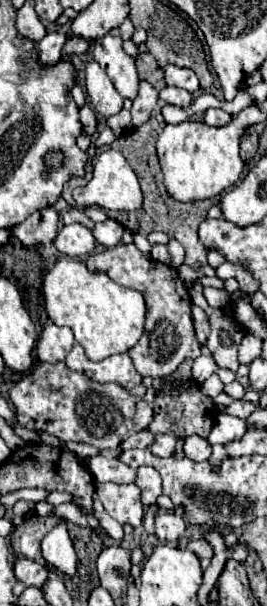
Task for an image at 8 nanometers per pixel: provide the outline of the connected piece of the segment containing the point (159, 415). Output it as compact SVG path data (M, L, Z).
M194 385L178 397L156 395L154 421L148 429L154 435L172 433L182 439L188 435L200 435L206 439L214 425L216 413L218 409L214 401L202 395L198 385Z

